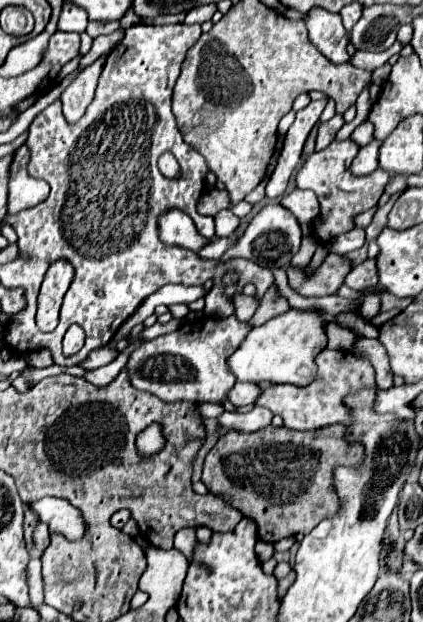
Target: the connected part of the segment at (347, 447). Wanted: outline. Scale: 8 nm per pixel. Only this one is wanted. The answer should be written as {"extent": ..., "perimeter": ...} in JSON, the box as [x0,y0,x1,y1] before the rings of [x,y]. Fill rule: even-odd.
{"extent":[202,425,366,543],"perimeter":[[[268,425],[254,433],[226,431],[204,461],[202,481],[206,483],[210,493],[224,495],[236,509],[242,511],[244,517],[256,521],[262,541],[276,543],[282,537],[308,533],[308,529],[318,525],[318,521],[322,521],[324,517],[334,517],[340,511],[340,501],[334,489],[334,467],[360,467],[366,457],[362,443],[350,443],[346,439],[346,431],[346,425],[328,425],[316,431],[294,431],[274,425]]]}

